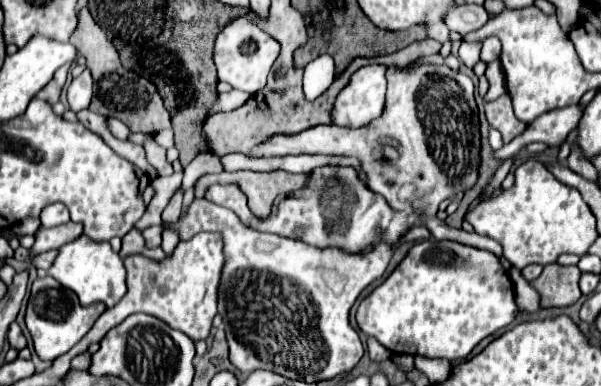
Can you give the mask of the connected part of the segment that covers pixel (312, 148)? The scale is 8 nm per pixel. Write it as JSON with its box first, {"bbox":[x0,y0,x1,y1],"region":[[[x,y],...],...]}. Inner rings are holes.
{"bbox":[248,59,480,245],"region":[[[418,59],[412,61],[408,67],[392,67],[392,65],[386,67],[386,79],[388,79],[388,89],[386,89],[384,111],[372,123],[358,129],[316,125],[296,135],[282,135],[282,133],[272,135],[272,139],[266,139],[264,143],[256,145],[248,153],[248,157],[302,155],[302,153],[354,157],[360,161],[360,173],[366,175],[368,187],[384,195],[384,199],[390,203],[394,211],[408,211],[408,207],[416,207],[416,203],[424,203],[424,211],[428,211],[428,219],[424,219],[422,225],[428,227],[434,239],[438,241],[450,239],[464,245],[472,245],[474,241],[470,239],[470,233],[448,227],[444,221],[438,221],[436,217],[438,205],[439,210],[444,211],[453,200],[463,198],[464,192],[460,191],[472,189],[478,181],[480,121],[478,121],[478,107],[474,101],[472,79],[460,71],[452,71],[448,65],[440,65],[440,67],[430,63],[420,65]],[[430,129],[436,129],[434,133],[436,157],[430,151],[430,143],[426,135],[426,131]]]}

